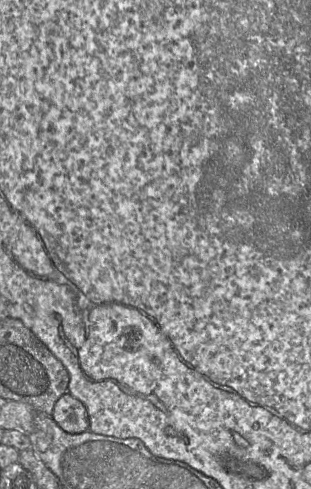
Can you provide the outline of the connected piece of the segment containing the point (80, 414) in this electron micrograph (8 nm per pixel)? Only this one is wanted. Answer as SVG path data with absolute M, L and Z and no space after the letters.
M69 391L58 399L51 417L68 433L77 434L89 430L89 416L85 405Z

